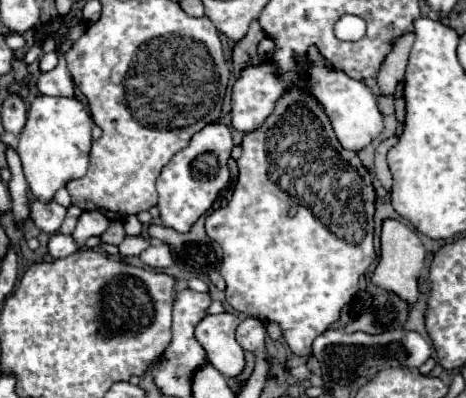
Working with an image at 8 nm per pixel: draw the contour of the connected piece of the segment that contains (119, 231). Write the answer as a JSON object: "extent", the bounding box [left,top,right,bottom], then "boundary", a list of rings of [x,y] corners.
{"extent":[101,221,125,245],"boundary":[[[112,221],[111,227],[101,235],[101,241],[109,245],[119,245],[125,235],[123,223],[121,221]]]}

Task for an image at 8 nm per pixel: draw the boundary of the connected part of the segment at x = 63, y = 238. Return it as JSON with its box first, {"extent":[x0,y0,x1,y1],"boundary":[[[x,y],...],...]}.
{"extent":[49,233,79,259],"boundary":[[[55,233],[51,235],[49,239],[49,253],[53,259],[61,259],[61,257],[67,257],[71,253],[75,253],[79,247],[77,247],[77,241],[73,239],[73,235],[63,235],[63,233]]]}

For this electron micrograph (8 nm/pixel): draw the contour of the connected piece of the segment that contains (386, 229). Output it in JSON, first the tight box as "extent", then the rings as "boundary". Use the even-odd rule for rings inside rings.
{"extent":[371,219,425,305],"boundary":[[[385,219],[381,225],[381,257],[373,271],[371,281],[387,291],[397,293],[401,299],[413,305],[419,295],[417,279],[421,275],[423,263],[425,263],[425,247],[421,239],[417,237],[417,233],[411,227],[407,227],[405,223],[401,223],[399,219]]]}

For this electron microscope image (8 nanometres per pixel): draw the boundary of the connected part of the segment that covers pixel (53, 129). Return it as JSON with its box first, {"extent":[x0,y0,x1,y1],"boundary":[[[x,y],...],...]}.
{"extent":[17,95,95,201],"boundary":[[[77,95],[35,97],[27,113],[27,125],[23,127],[19,135],[17,153],[23,163],[27,185],[39,201],[51,201],[59,187],[87,173],[89,153],[91,153],[91,143],[93,143],[93,137],[91,137],[93,125],[95,123],[91,119],[89,105],[81,101]]]}

